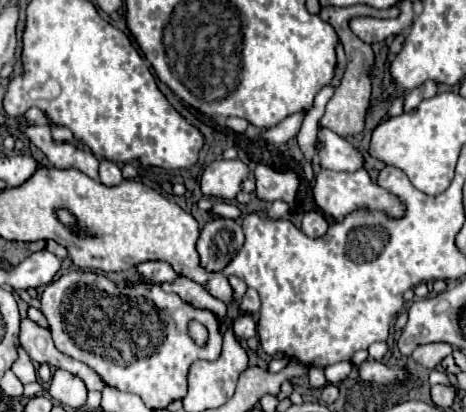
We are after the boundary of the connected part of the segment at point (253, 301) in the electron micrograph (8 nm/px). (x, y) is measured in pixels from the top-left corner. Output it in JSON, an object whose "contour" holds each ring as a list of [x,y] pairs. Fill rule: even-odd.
{"contour":[[[247,288],[245,296],[243,296],[241,302],[239,302],[239,310],[241,310],[241,314],[257,314],[259,308],[261,308],[261,302],[259,302],[259,294],[257,294],[257,290]]]}

